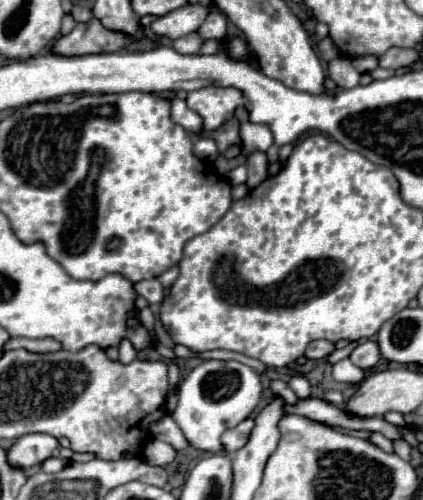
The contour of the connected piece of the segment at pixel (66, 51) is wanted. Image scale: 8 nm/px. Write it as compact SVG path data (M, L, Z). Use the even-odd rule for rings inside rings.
M93 17L87 23L77 23L69 35L57 39L53 45L53 51L61 55L115 53L125 49L125 45L127 45L125 33L105 29L103 23Z

